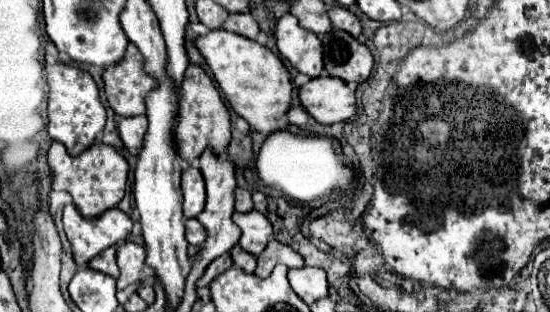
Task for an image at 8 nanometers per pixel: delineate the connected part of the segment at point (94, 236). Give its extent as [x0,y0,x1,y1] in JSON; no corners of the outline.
[63,204,131,266]

